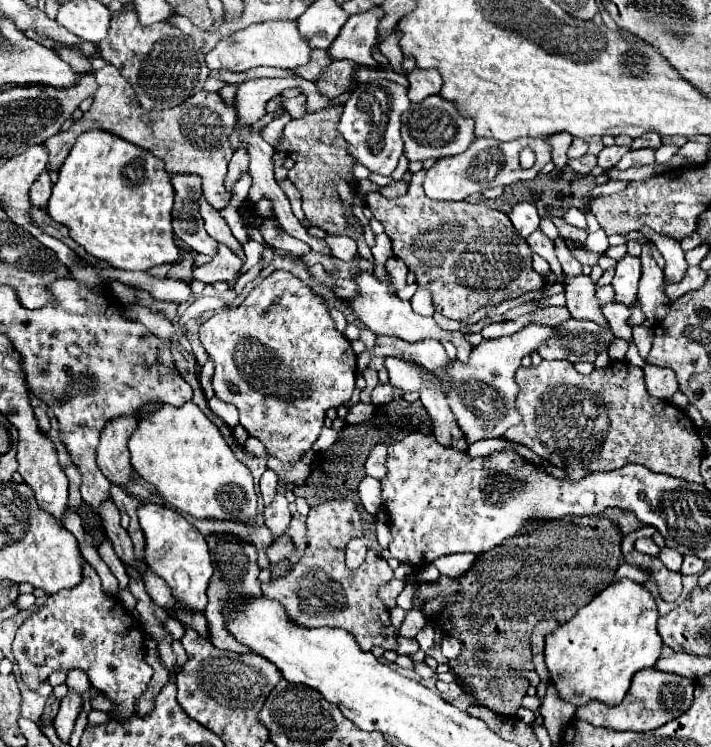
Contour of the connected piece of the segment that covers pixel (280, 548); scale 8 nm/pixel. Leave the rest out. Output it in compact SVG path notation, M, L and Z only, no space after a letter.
M286 537L286 539L280 539L276 543L272 543L268 549L266 549L266 555L268 555L268 561L270 565L278 563L280 559L286 559L288 555L292 553L292 541Z

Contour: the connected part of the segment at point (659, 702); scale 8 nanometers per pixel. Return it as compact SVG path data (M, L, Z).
M644 669L634 675L632 685L620 705L602 705L600 701L588 701L586 705L580 705L576 709L574 717L584 719L596 727L608 727L614 731L652 731L682 715L692 705L692 693L694 681L674 673Z

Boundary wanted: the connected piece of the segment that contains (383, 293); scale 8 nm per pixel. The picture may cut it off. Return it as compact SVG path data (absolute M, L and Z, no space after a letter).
M360 273L356 277L356 281L358 281L360 297L350 299L350 305L356 311L356 315L362 321L362 325L366 325L368 329L372 329L376 335L392 335L392 337L398 337L398 339L404 339L404 341L410 341L410 343L418 343L418 341L424 341L424 339L450 341L458 349L458 361L468 361L474 345L470 345L466 341L466 333L460 333L460 331L444 331L444 329L440 329L436 325L436 321L432 317L422 317L422 315L414 313L410 301L398 299L372 273Z

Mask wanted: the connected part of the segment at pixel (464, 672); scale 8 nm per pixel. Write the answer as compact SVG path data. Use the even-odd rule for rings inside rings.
M594 515L594 517L562 517L558 521L548 521L544 523L538 531L530 535L518 535L502 545L498 549L486 551L476 557L474 565L460 575L458 579L450 577L438 577L438 581L432 583L420 583L416 597L414 597L414 607L422 609L426 601L434 597L450 597L460 593L460 601L448 601L440 611L428 615L428 619L442 629L442 633L452 635L460 639L462 653L460 657L450 661L452 671L464 679L464 683L472 689L476 701L494 713L500 715L516 715L520 701L524 697L524 691L528 689L528 679L522 677L524 671L534 671L532 663L532 651L530 651L530 635L532 629L536 627L538 621L542 619L556 619L560 625L570 621L574 613L590 603L602 589L606 589L614 581L614 573L620 565L620 541L622 541L622 531L620 527L604 517L604 515ZM480 645L488 645L488 663L480 665L472 659L472 651L478 649Z

